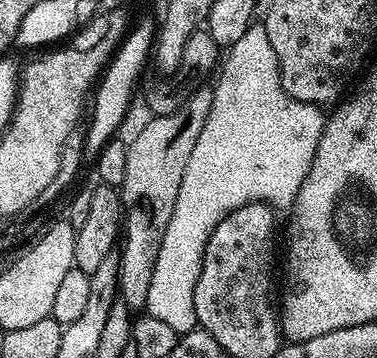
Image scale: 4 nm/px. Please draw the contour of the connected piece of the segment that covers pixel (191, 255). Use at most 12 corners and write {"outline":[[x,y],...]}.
{"outline":[[264,26],[228,48],[144,310],[194,330],[207,241],[288,208],[326,116]]}

